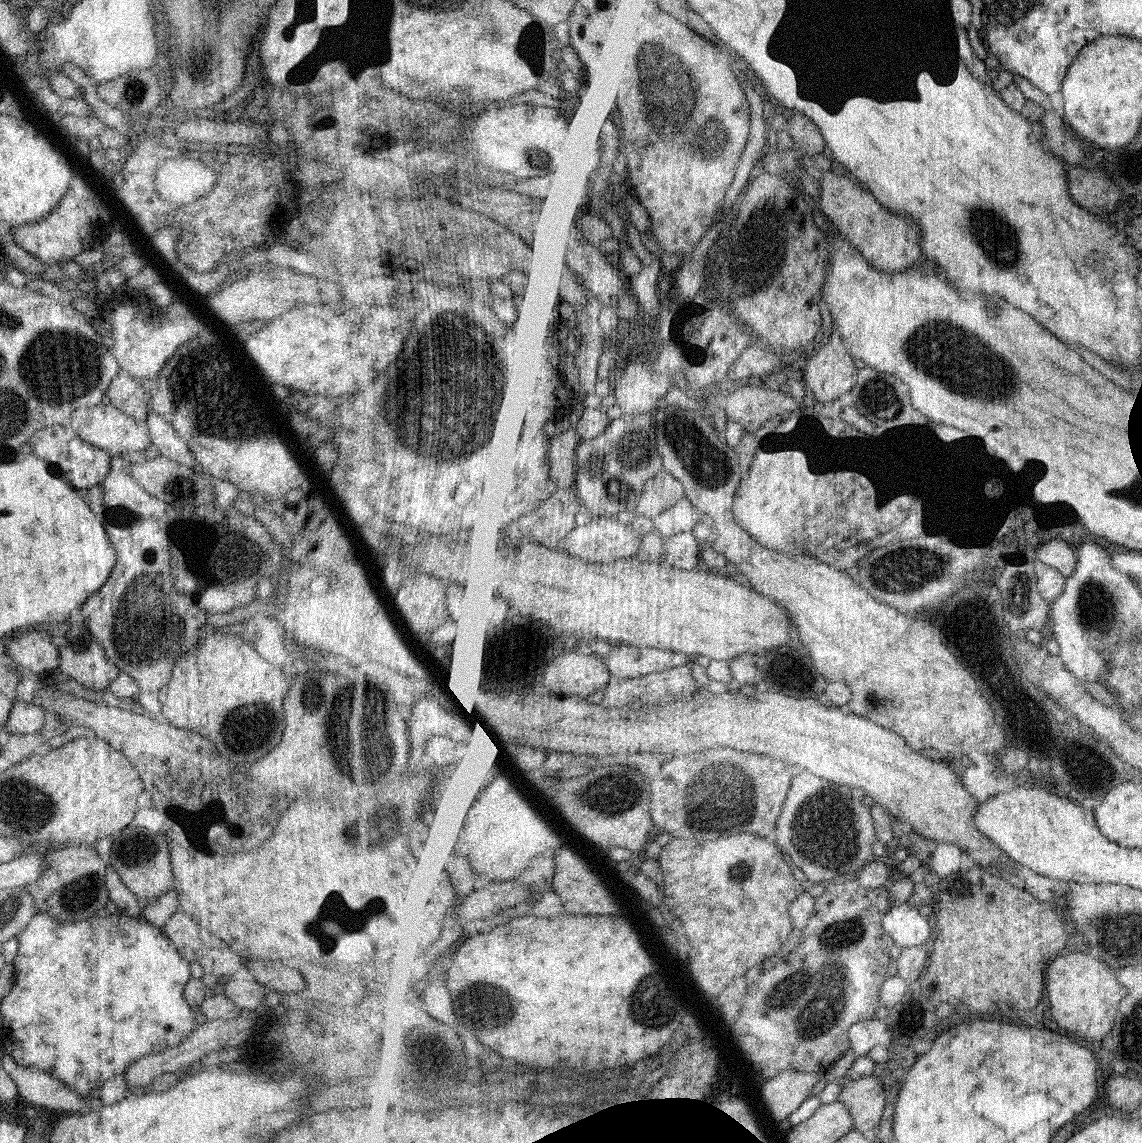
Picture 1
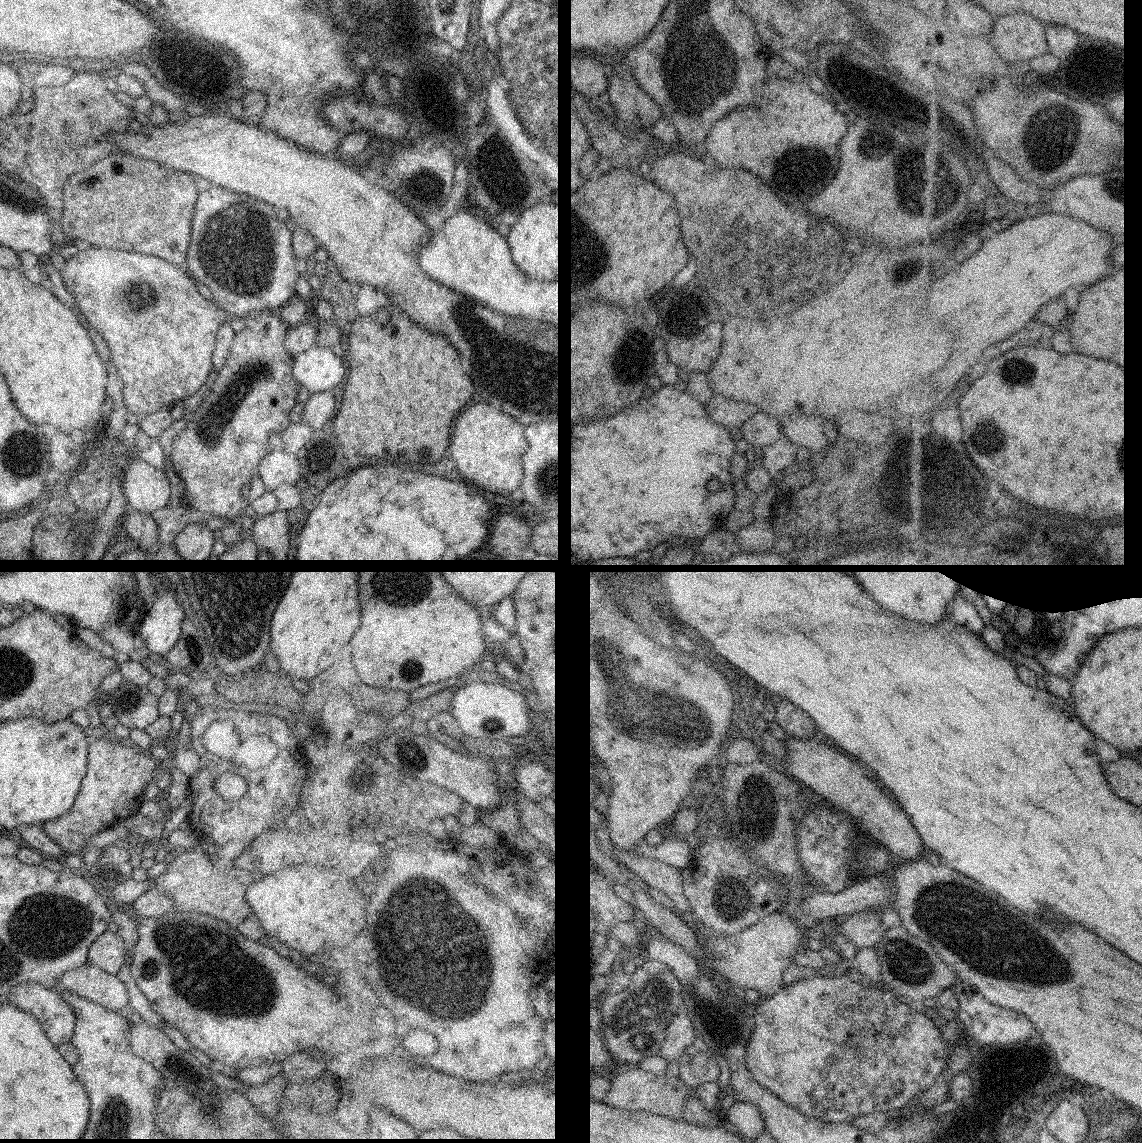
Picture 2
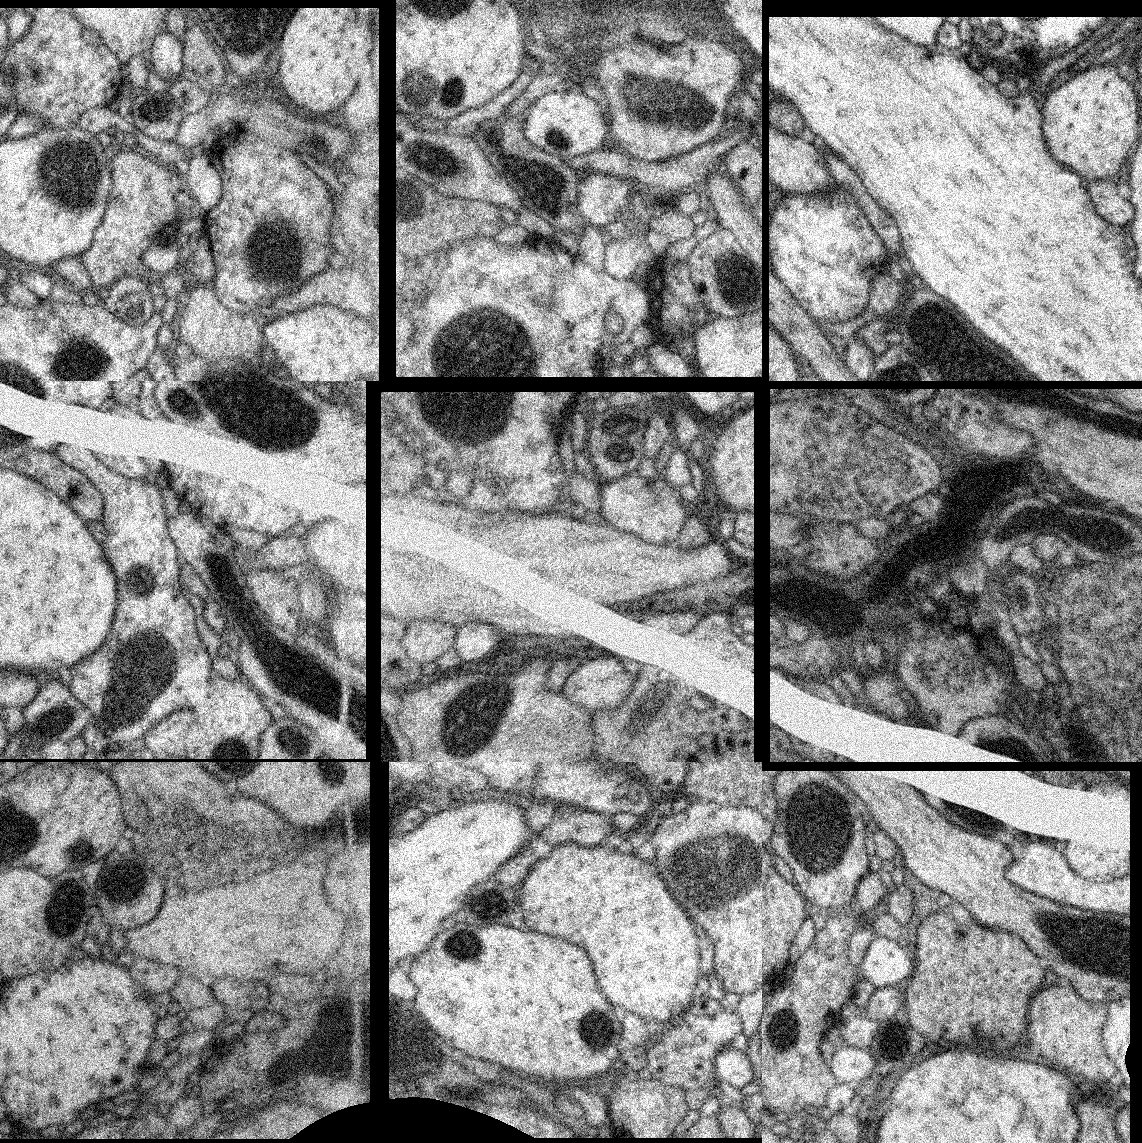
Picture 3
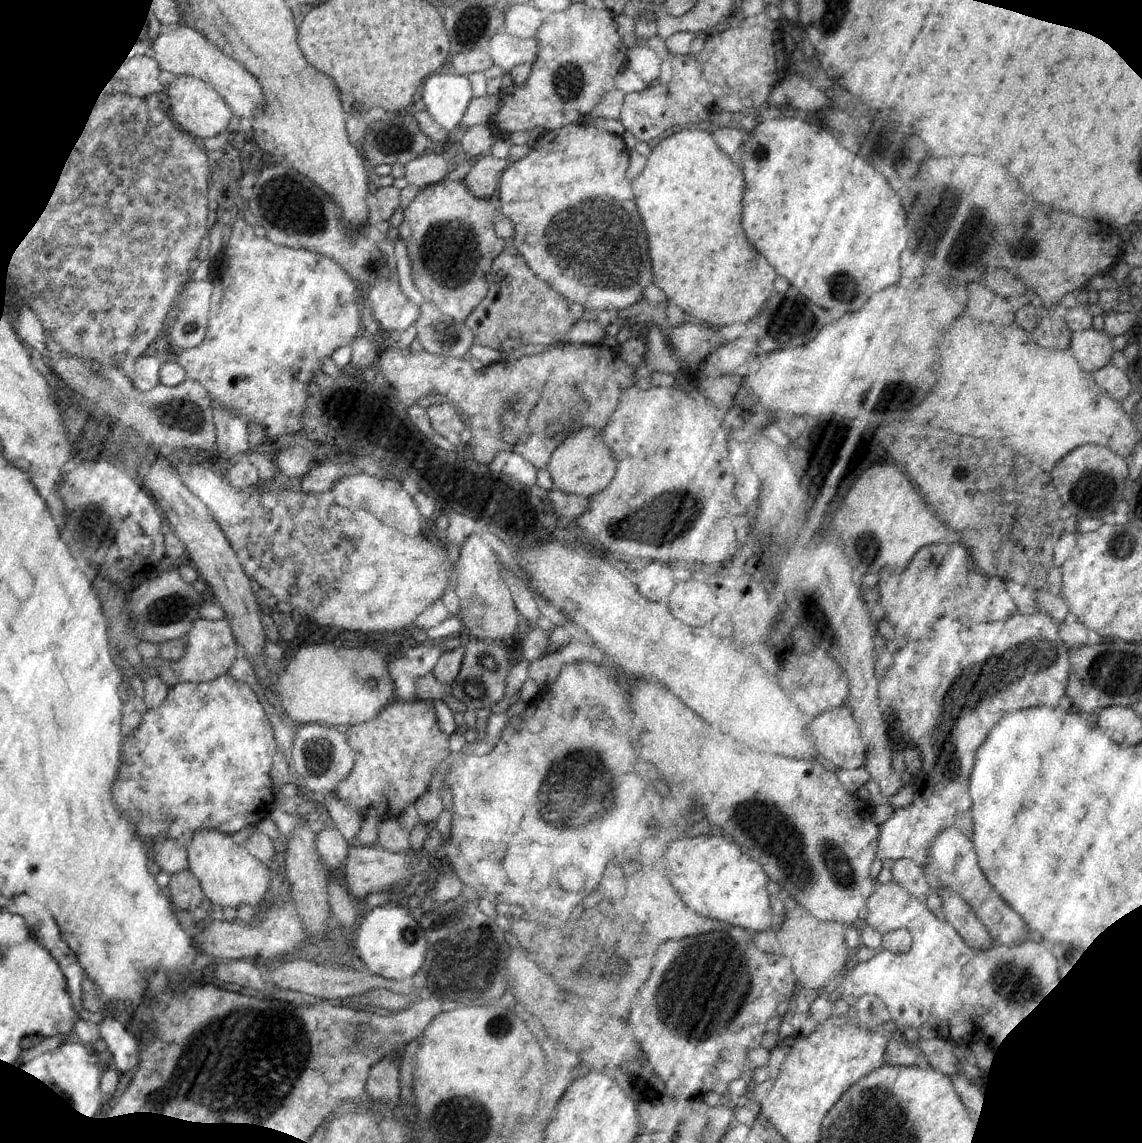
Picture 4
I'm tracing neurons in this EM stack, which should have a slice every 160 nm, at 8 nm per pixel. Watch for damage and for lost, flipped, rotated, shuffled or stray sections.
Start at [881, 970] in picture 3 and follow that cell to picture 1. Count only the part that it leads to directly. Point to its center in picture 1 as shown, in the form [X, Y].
[904, 925]

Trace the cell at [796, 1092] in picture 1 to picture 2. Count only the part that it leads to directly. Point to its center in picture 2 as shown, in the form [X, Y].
[196, 543]

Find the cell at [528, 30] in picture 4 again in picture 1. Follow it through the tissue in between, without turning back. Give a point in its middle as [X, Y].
[871, 1034]

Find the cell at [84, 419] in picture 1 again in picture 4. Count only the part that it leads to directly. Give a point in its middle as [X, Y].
[911, 875]

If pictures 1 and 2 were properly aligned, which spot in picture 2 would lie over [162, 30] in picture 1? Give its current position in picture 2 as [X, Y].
[210, 601]

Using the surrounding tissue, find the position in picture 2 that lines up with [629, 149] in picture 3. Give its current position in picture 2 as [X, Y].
[617, 754]

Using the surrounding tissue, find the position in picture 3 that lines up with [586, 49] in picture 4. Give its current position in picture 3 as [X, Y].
[778, 1073]

